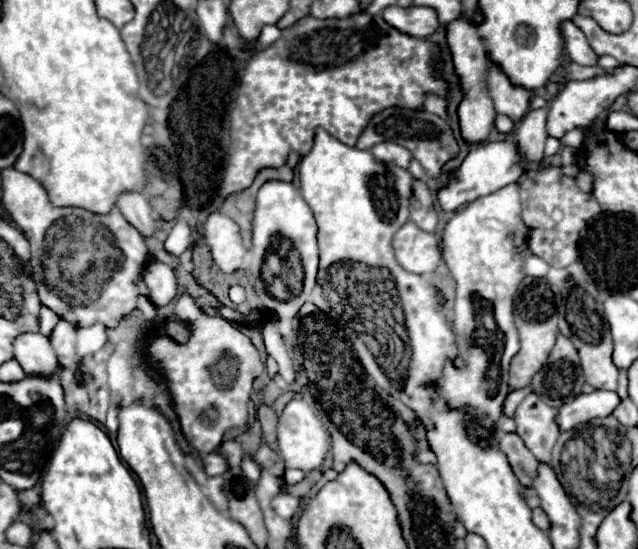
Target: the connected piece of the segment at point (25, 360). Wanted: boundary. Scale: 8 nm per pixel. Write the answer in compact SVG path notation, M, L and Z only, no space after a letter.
M38 332L24 334L16 340L16 360L26 376L52 376L58 368L50 340Z

